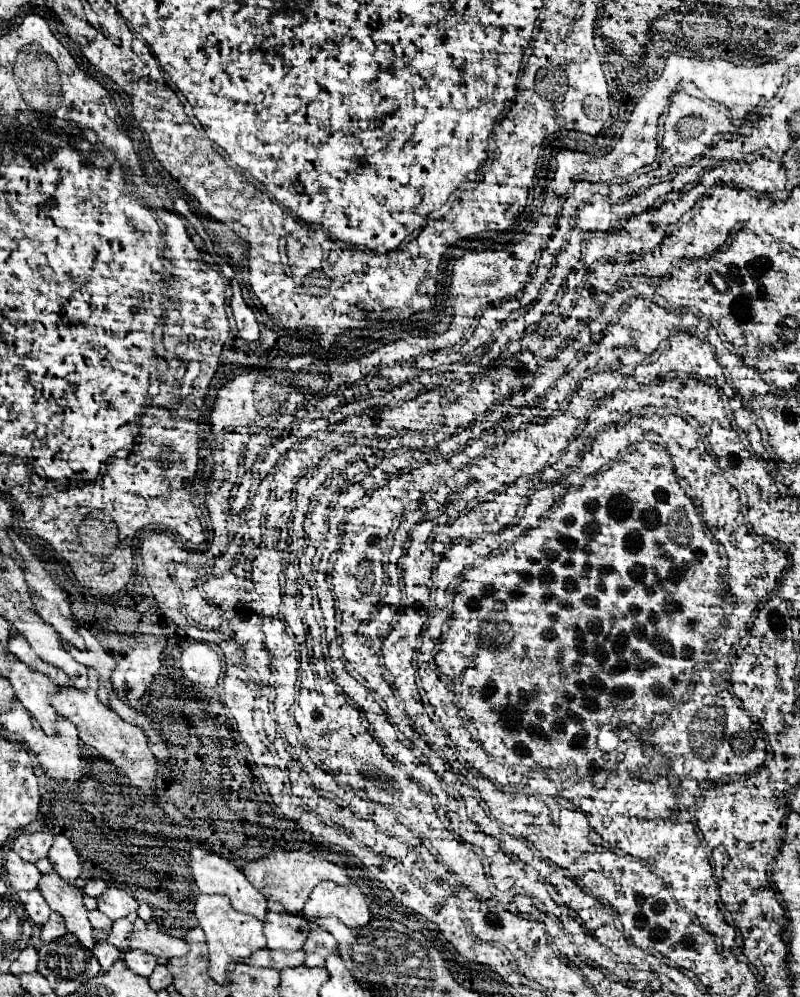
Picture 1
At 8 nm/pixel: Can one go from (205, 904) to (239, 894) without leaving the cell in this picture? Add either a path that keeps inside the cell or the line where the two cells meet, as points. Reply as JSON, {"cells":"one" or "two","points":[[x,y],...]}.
{"cells":"two","points":[[201,894],[225,895],[229,897],[232,907],[236,911],[253,915],[264,922]]}

